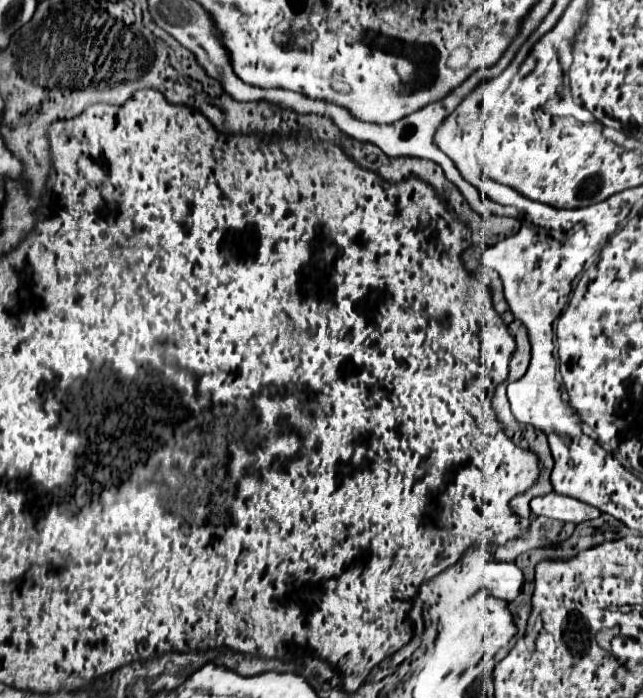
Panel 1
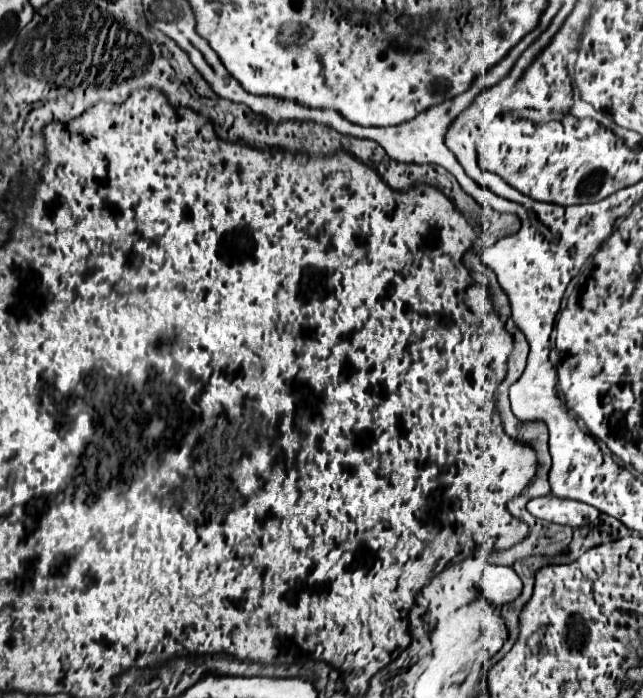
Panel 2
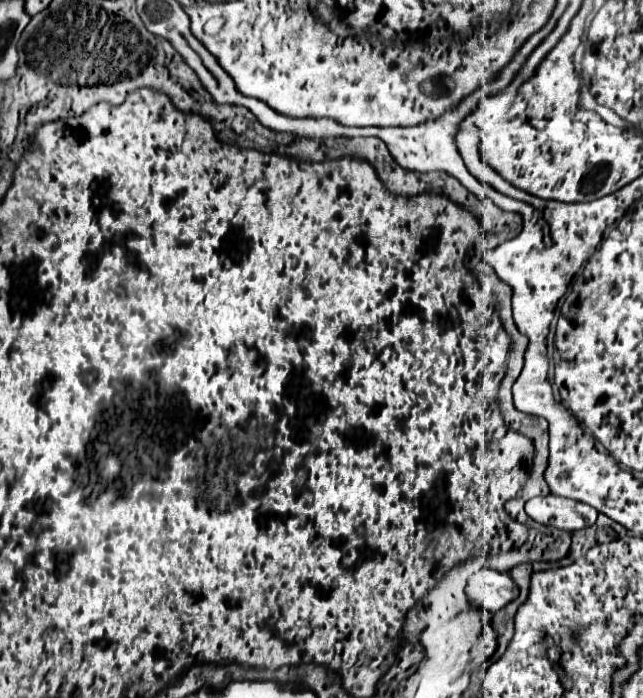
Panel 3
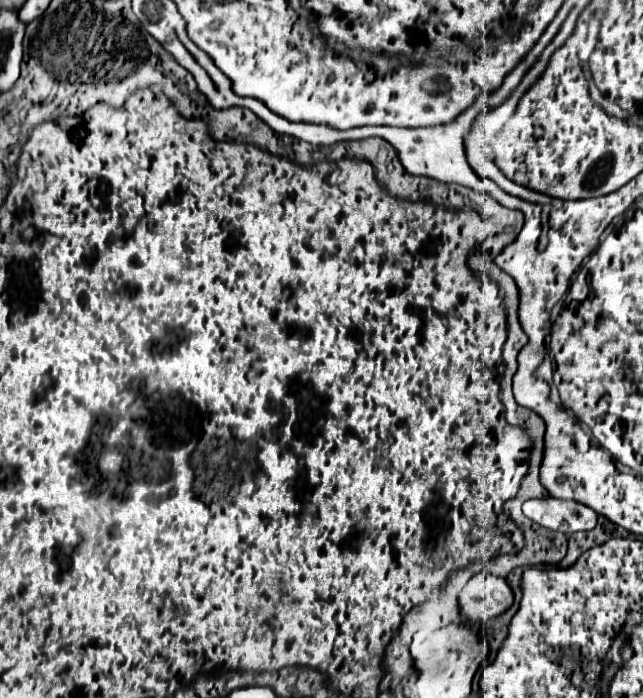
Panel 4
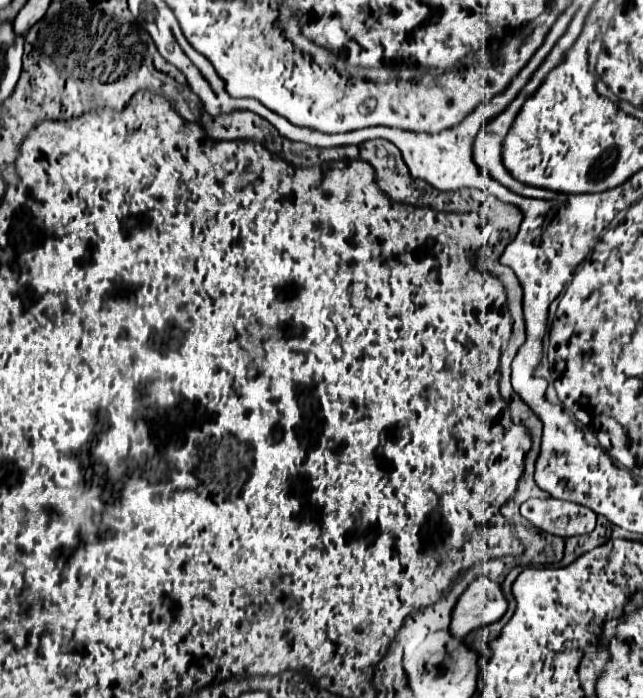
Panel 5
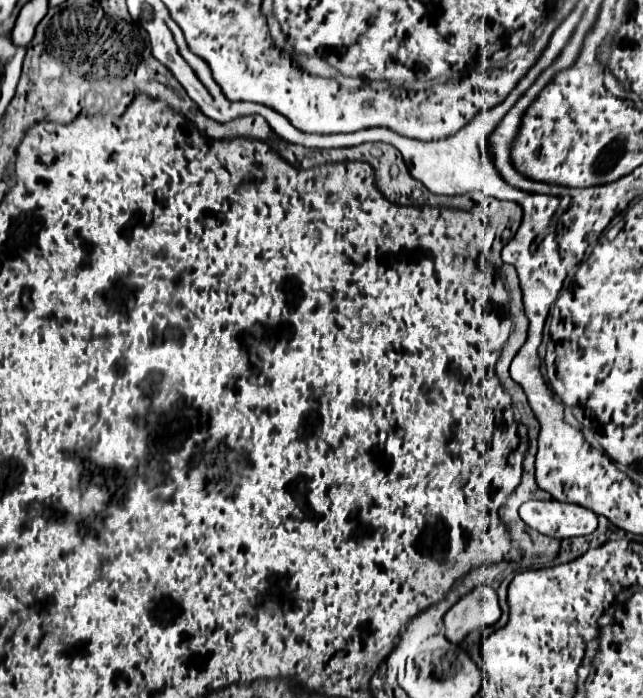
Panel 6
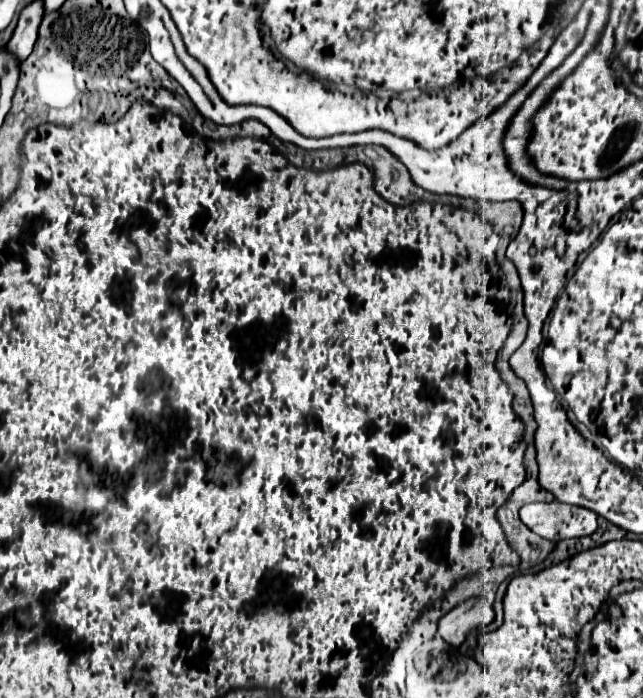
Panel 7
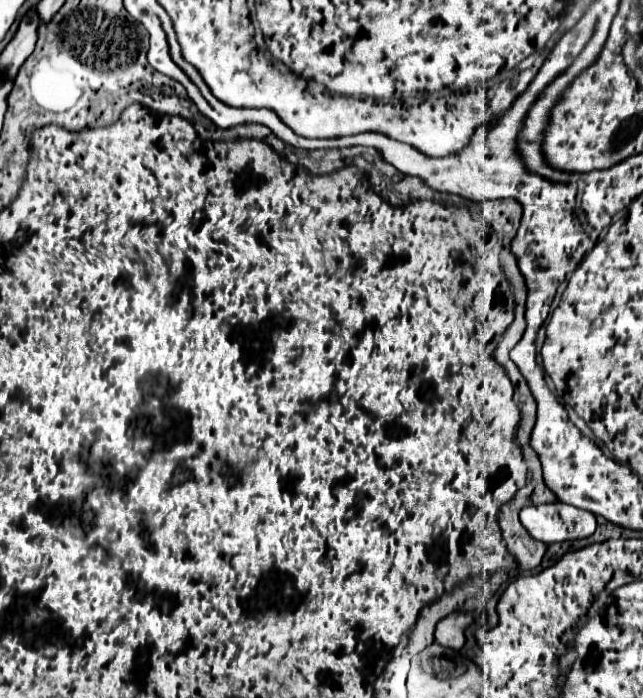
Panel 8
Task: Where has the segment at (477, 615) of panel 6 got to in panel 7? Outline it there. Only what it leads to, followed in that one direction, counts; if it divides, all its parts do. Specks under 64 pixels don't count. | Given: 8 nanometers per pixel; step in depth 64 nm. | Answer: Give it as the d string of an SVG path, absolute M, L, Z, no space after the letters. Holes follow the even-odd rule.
M470 598L440 618L438 634L446 644L458 648L472 628L488 626L492 620L492 604L486 598Z

